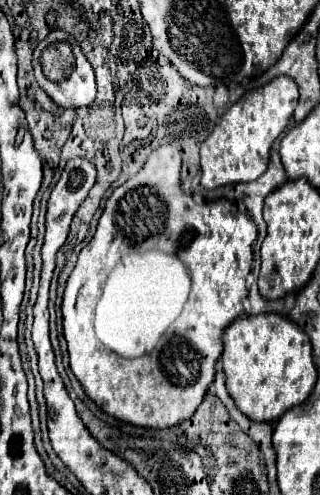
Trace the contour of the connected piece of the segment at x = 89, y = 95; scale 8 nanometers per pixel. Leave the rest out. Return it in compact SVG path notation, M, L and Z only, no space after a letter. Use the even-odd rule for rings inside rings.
M54 30L50 32L34 50L34 74L36 80L40 84L40 88L46 90L46 94L60 106L60 108L80 108L80 106L88 106L94 102L96 96L96 80L94 80L94 68L88 62L86 54L82 52L80 44L74 40L72 34L64 32L64 30ZM58 40L66 40L70 42L74 54L76 54L76 68L74 72L62 80L62 82L52 82L44 76L42 66L40 66L40 52L44 50L44 46L58 42Z

